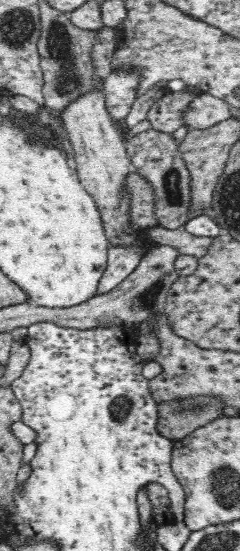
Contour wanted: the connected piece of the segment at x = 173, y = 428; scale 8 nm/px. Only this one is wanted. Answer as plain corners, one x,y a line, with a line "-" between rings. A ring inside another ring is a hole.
217,394
180,396
157,404
156,430
171,441
180,440
193,430
224,417
224,401

